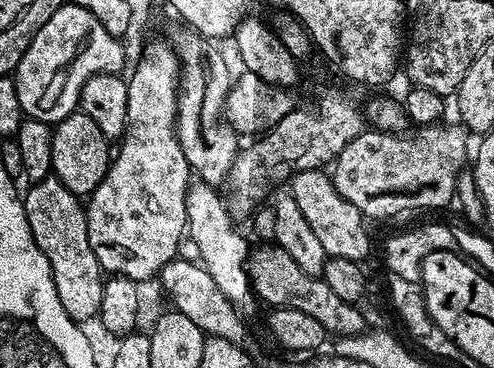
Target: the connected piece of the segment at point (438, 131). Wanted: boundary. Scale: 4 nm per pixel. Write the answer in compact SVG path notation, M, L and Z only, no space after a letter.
M448 124L425 125L407 135L365 131L350 139L330 169L338 195L346 203L354 203L368 219L396 217L407 209L440 209L453 204L456 180L465 168L464 160L469 160L470 145L468 149L469 134L463 124Z

